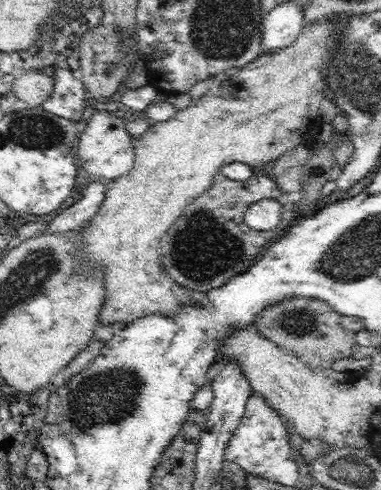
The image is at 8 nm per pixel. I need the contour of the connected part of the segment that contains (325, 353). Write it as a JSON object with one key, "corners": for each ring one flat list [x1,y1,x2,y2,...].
{"corners":[[295,297,267,307,256,315,254,324,265,338,304,360,310,369,316,371,322,368,322,362,333,364,352,354,352,347,356,344,355,333,343,328,341,318,342,315,334,311,327,301]]}

